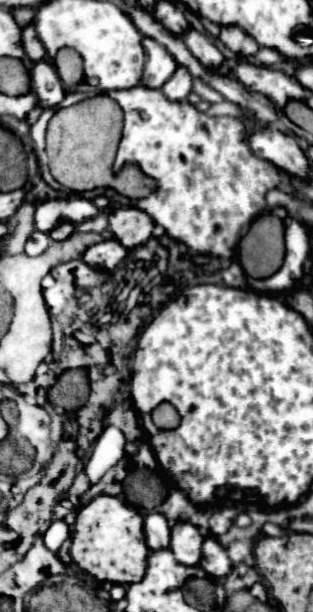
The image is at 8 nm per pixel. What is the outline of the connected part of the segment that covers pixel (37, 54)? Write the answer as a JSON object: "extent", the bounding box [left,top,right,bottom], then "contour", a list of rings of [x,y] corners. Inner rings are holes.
{"extent":[22,24,46,62],"contour":[[[30,24],[30,26],[24,28],[24,32],[22,32],[22,46],[24,46],[24,52],[28,54],[28,58],[32,62],[38,62],[38,60],[42,60],[46,56],[46,50],[44,50],[40,38],[36,36],[34,24]]]}

